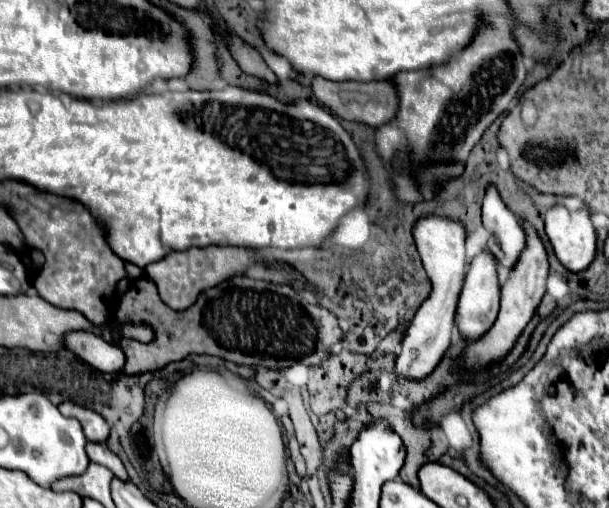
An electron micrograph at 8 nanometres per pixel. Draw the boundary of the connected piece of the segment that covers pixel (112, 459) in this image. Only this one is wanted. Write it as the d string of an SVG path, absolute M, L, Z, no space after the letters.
M87 442L87 456L89 456L89 460L91 462L95 462L95 464L101 464L101 466L105 466L105 468L109 468L119 480L123 480L123 482L127 482L129 480L129 476L127 476L127 470L125 470L125 466L123 466L123 462L119 460L119 456L117 454L113 454L113 452L109 452L109 448L105 448L105 444L95 444L95 442Z

